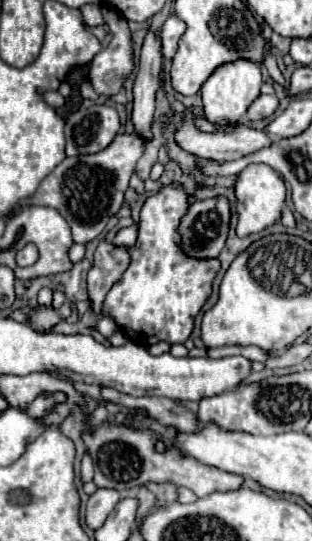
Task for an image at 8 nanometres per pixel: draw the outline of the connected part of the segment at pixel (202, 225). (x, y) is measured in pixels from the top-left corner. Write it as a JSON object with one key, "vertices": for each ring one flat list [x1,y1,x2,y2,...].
{"vertices":[[218,195,210,199,198,199,190,205,190,213,182,219,182,249,190,257,218,257,230,223,228,197]]}

